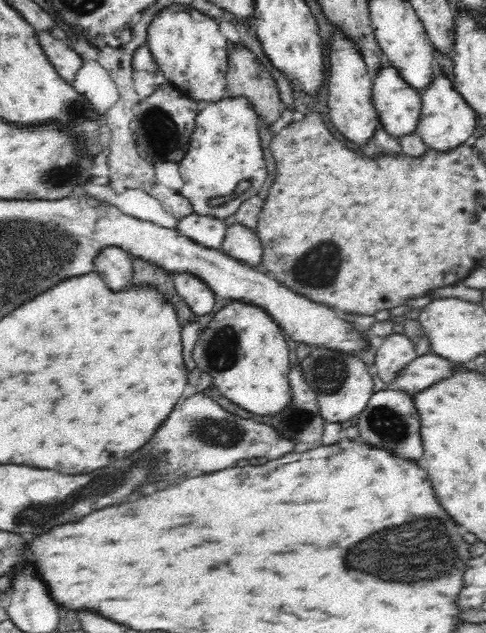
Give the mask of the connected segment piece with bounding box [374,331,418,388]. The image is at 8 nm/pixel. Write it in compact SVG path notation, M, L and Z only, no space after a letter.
M392 331L390 334L382 333L382 344L375 354L375 368L379 377L391 388L394 371L414 360L418 354L418 348L414 340L405 333Z

